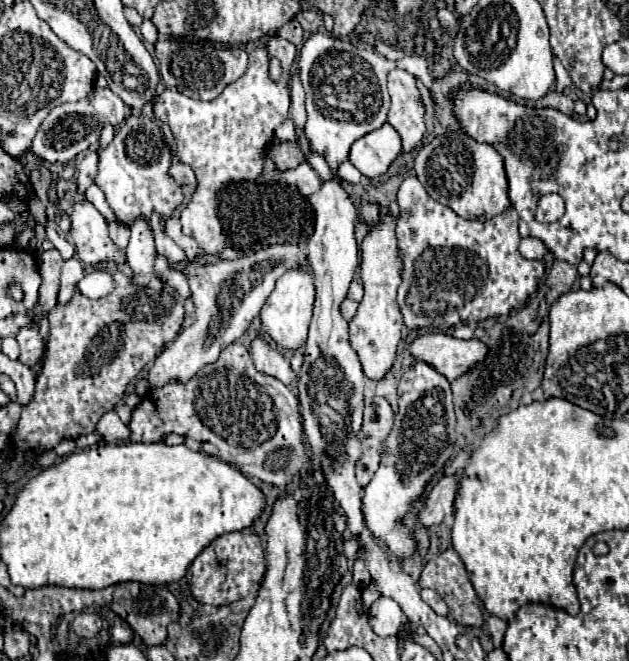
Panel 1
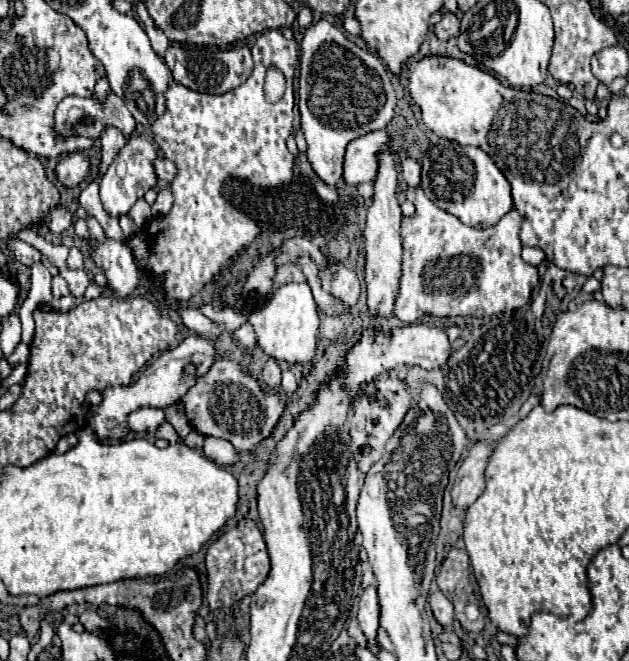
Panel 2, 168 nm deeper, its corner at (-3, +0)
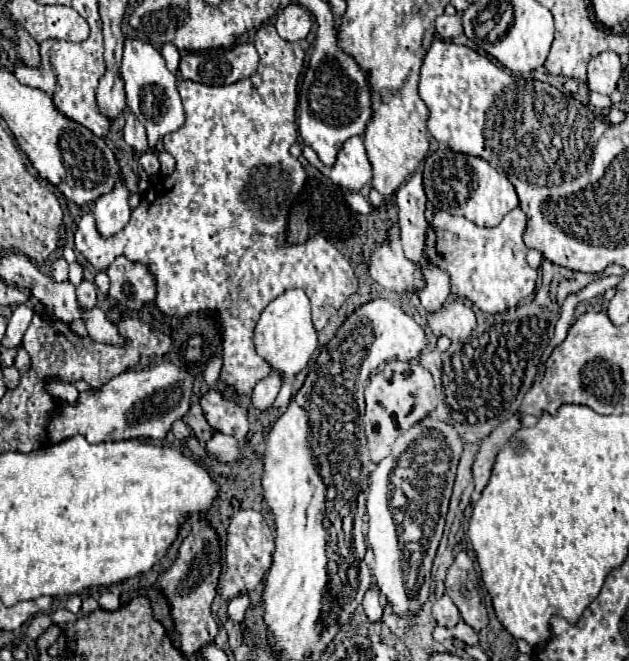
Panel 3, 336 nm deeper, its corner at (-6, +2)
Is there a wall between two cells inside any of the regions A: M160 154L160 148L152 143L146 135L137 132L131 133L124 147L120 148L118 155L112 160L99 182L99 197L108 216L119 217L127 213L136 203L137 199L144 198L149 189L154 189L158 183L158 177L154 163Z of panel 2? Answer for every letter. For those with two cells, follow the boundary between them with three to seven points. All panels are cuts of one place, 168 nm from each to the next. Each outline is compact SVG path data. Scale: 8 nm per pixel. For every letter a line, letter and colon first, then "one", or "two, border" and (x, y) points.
A: one

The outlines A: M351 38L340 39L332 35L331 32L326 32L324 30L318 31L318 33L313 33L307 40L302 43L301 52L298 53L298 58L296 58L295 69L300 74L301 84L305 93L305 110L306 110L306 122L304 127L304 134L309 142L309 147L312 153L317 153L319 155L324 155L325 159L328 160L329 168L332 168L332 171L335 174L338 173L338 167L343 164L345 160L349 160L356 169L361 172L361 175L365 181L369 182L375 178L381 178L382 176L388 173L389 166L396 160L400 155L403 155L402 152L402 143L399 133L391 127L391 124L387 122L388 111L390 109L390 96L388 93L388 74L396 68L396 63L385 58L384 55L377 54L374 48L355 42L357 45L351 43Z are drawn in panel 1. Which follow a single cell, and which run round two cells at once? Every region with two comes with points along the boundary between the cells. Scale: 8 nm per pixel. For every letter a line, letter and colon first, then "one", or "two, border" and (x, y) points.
A: two, border (386, 122), (378, 128), (363, 134), (349, 148), (348, 159)

